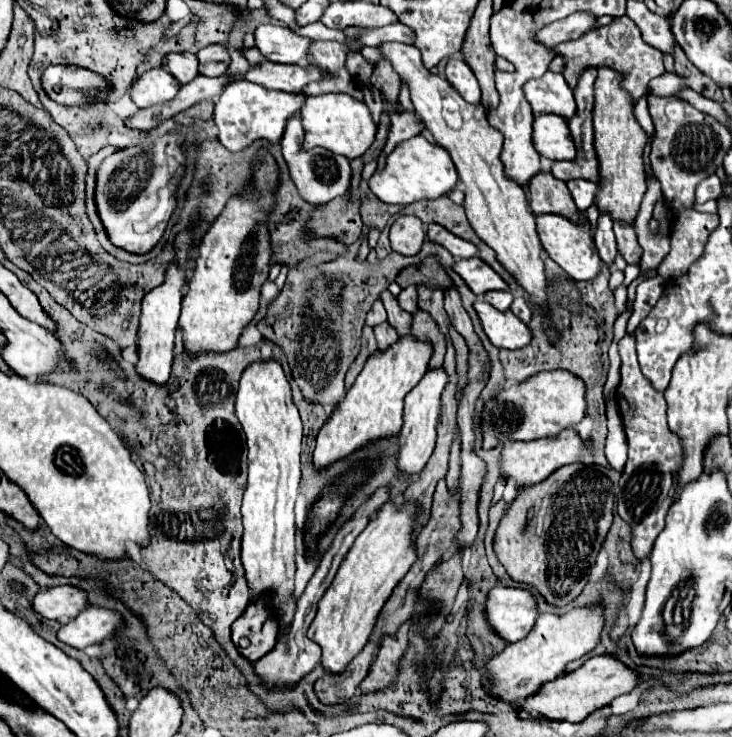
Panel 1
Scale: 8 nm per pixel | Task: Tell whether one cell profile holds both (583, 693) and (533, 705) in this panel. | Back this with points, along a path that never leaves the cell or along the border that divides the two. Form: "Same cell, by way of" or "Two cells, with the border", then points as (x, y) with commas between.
Same cell, by way of (558, 700)

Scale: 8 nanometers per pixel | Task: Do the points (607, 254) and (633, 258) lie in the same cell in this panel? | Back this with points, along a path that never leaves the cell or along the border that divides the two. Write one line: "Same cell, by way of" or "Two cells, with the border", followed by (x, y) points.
Two cells, with the border (614, 222), (613, 231), (615, 234), (618, 256)

